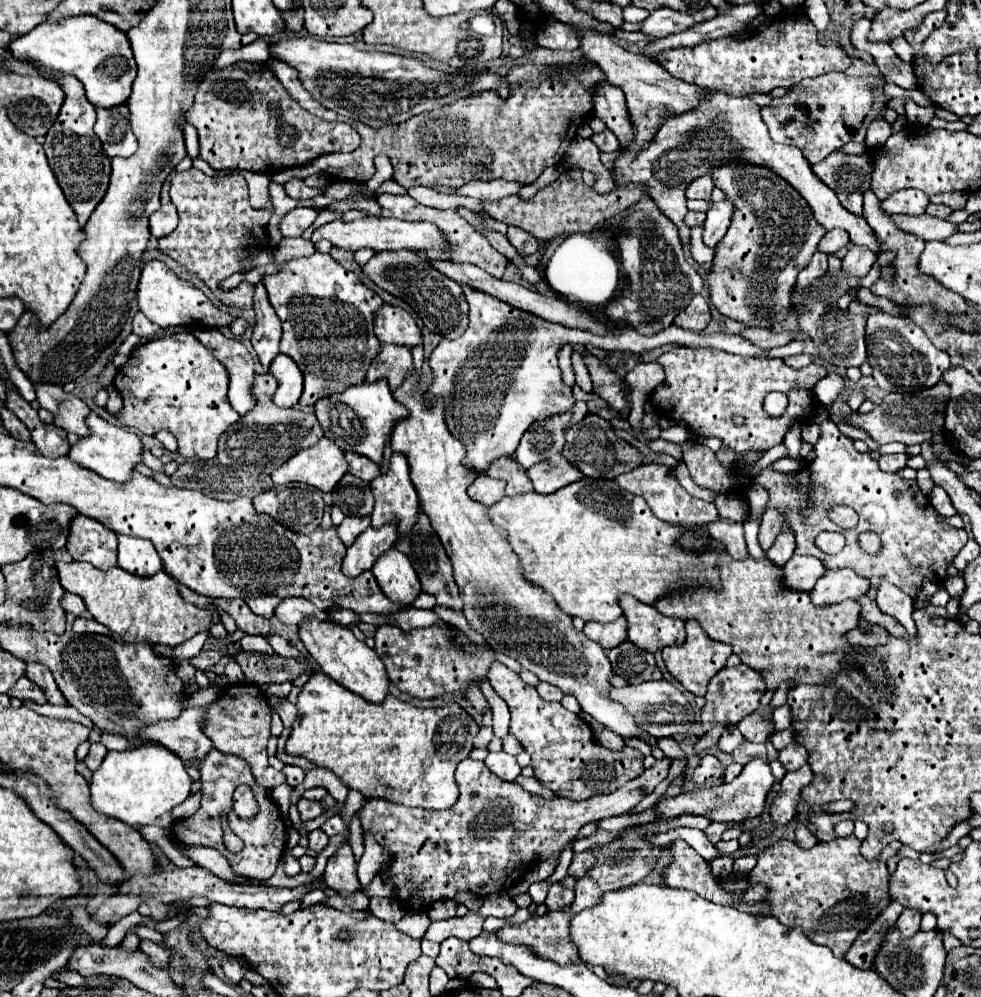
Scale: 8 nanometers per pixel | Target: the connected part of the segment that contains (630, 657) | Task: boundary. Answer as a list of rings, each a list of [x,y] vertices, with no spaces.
[[[624,641],[618,647],[610,649],[608,659],[612,663],[614,673],[624,677],[628,683],[644,683],[652,679],[662,679],[654,653],[640,649],[638,645],[630,641]]]

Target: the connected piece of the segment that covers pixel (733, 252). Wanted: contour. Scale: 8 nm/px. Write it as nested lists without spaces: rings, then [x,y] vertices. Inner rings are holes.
[[[730,163],[724,167],[716,167],[716,171],[712,171],[712,179],[716,187],[720,187],[726,193],[726,197],[734,203],[734,215],[728,233],[716,245],[710,275],[710,299],[716,305],[716,309],[730,319],[744,321],[750,327],[772,327],[778,321],[782,321],[788,309],[792,307],[790,291],[796,285],[796,275],[800,269],[804,269],[804,265],[808,265],[808,257],[812,257],[812,253],[816,251],[826,229],[816,221],[806,199],[770,169],[744,163]]]

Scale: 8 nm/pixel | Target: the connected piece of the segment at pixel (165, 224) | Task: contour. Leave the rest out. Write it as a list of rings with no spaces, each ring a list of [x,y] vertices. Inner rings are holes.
[[[172,203],[162,205],[158,211],[150,215],[150,233],[158,239],[170,235],[176,229],[176,225],[178,225],[178,211]]]

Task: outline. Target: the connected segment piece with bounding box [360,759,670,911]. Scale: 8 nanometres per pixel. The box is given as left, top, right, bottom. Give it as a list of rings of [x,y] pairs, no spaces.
[[[464,759],[456,767],[456,781],[460,787],[460,797],[456,805],[444,811],[436,809],[420,809],[420,807],[406,807],[396,805],[392,801],[370,799],[360,809],[360,821],[364,831],[370,831],[380,845],[388,849],[388,853],[394,857],[388,867],[384,867],[386,879],[396,887],[394,897],[400,899],[402,907],[406,911],[410,909],[428,909],[432,903],[440,899],[452,899],[458,891],[470,891],[474,895],[490,895],[498,893],[500,889],[510,889],[516,879],[528,869],[532,861],[544,861],[552,853],[562,851],[572,837],[578,835],[578,829],[586,823],[604,819],[604,817],[616,817],[630,813],[644,795],[652,793],[654,787],[668,775],[670,759],[656,761],[652,769],[646,769],[642,777],[636,777],[628,781],[628,785],[616,789],[608,795],[594,795],[584,801],[572,801],[566,797],[554,797],[544,799],[540,795],[534,795],[526,789],[522,789],[518,783],[500,781],[492,771],[484,765],[484,761]]]

